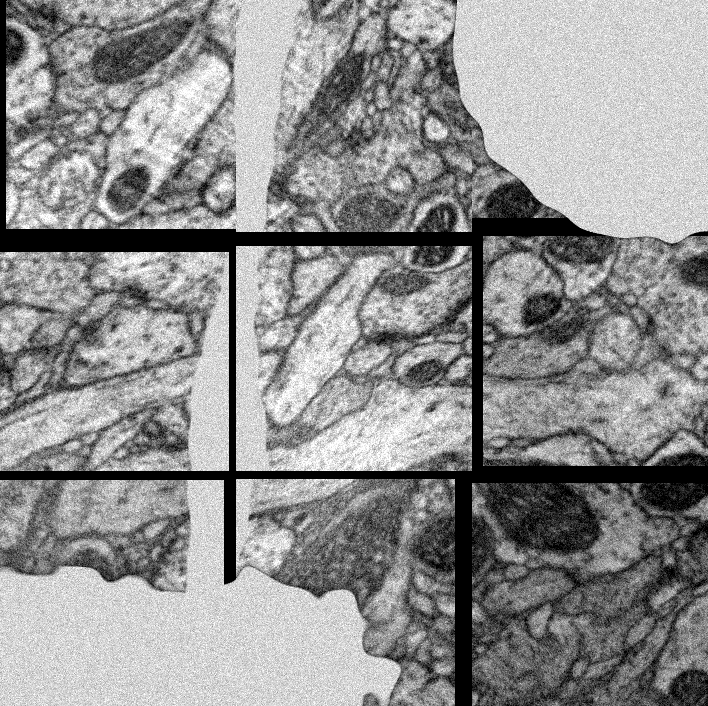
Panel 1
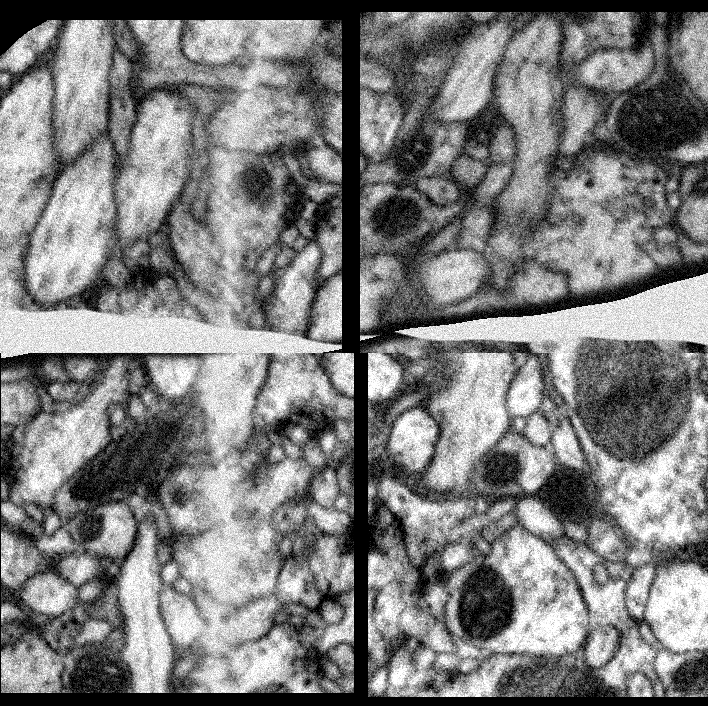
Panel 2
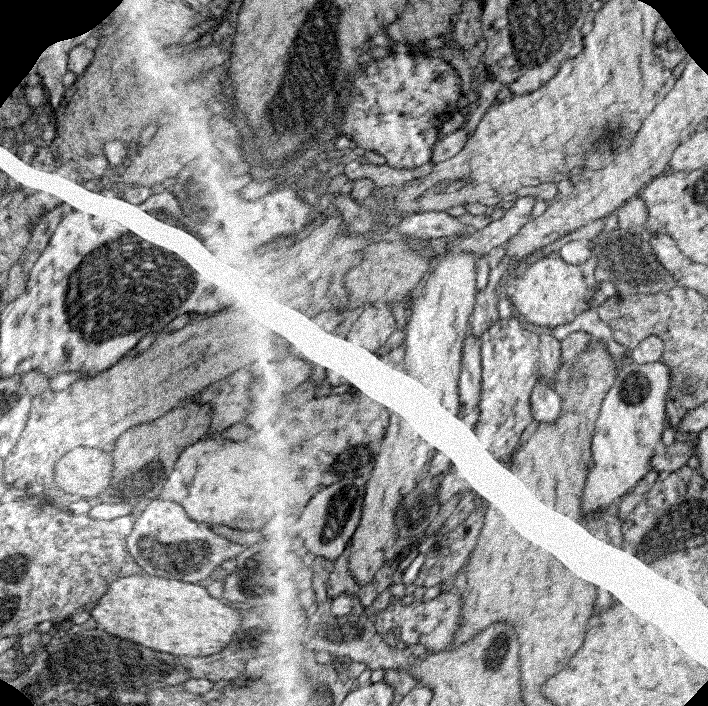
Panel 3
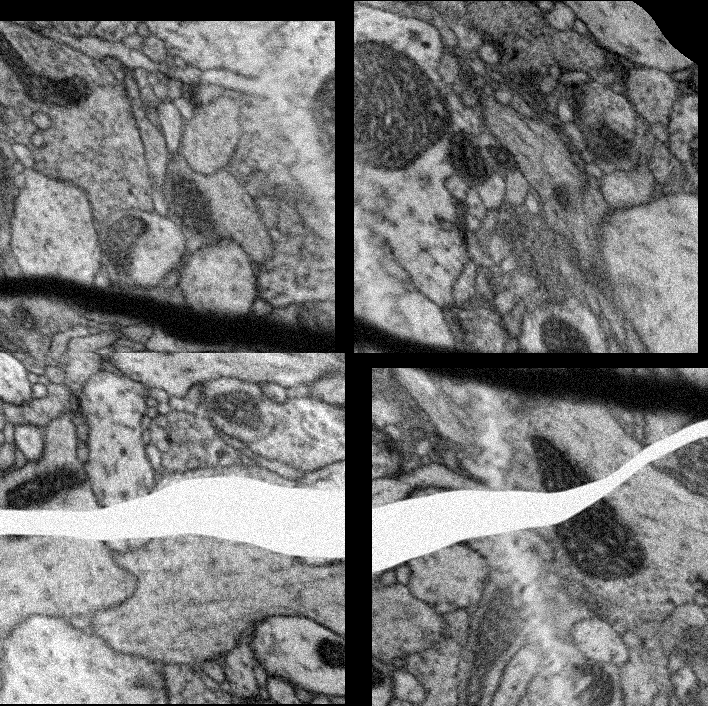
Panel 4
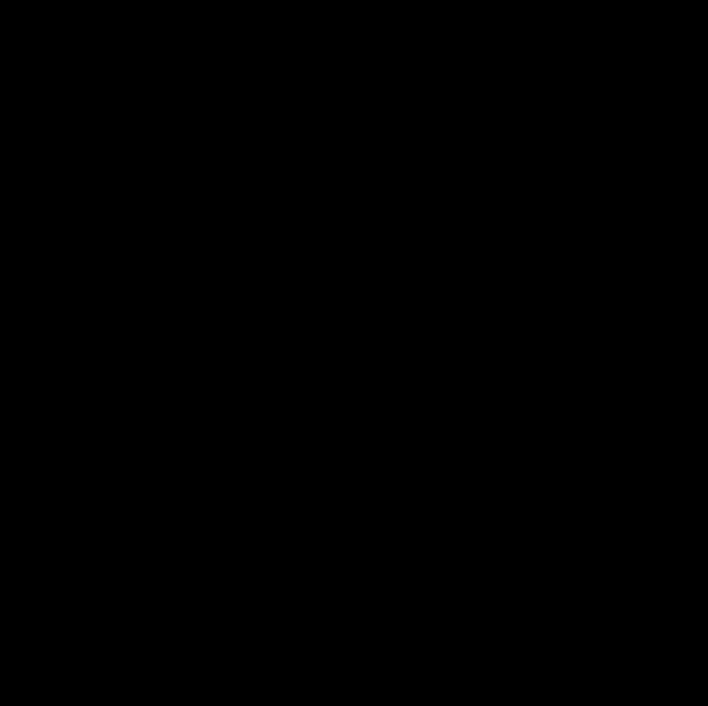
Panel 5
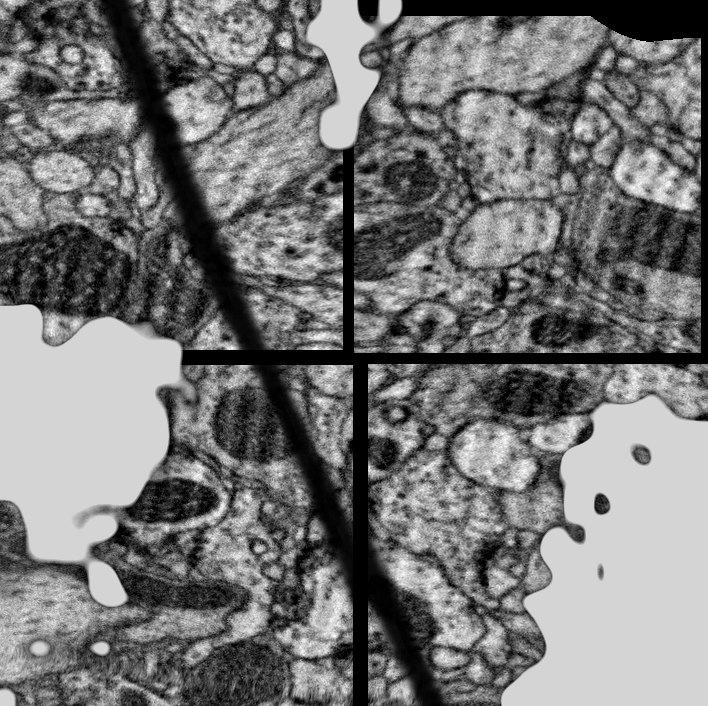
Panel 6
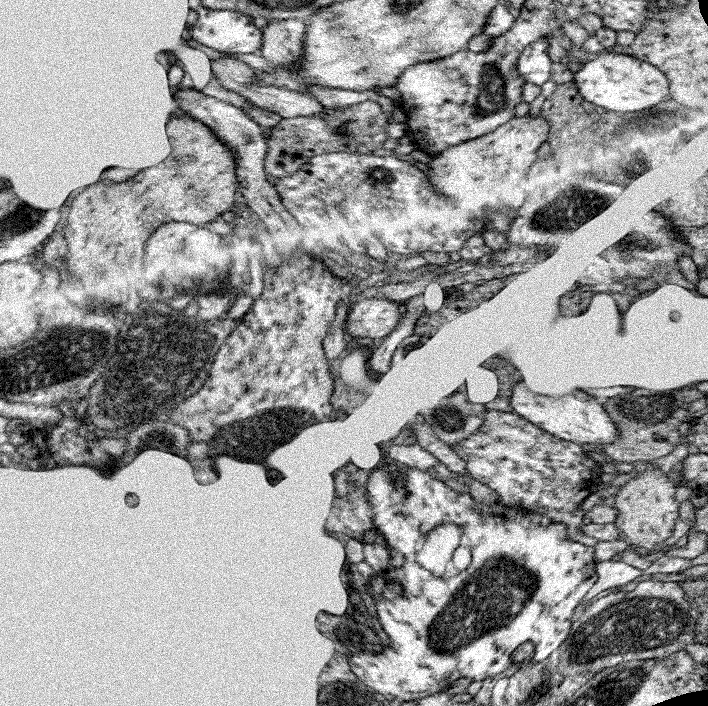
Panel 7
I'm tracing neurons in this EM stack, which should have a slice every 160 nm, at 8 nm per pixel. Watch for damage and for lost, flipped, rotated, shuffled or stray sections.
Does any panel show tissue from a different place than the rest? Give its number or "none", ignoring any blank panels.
2

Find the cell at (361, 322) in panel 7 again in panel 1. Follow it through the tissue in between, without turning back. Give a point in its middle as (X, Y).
(366, 359)

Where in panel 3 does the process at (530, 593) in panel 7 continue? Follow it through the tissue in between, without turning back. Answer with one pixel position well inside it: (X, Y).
(96, 286)

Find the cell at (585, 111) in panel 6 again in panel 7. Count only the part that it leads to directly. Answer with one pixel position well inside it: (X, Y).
(533, 63)

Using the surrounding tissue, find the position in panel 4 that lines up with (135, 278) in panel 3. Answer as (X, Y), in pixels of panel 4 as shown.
(384, 110)

